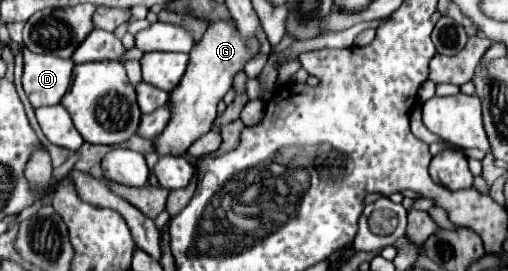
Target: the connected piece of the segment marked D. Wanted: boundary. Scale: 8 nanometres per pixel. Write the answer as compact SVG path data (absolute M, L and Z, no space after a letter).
M24 51L22 85L24 85L24 91L26 91L32 107L38 109L38 107L44 107L44 105L56 105L56 103L60 103L60 99L64 97L64 93L70 87L72 69L74 69L74 61L72 59L62 59L62 57L56 57L56 55L50 55L50 53L36 55L36 53Z

